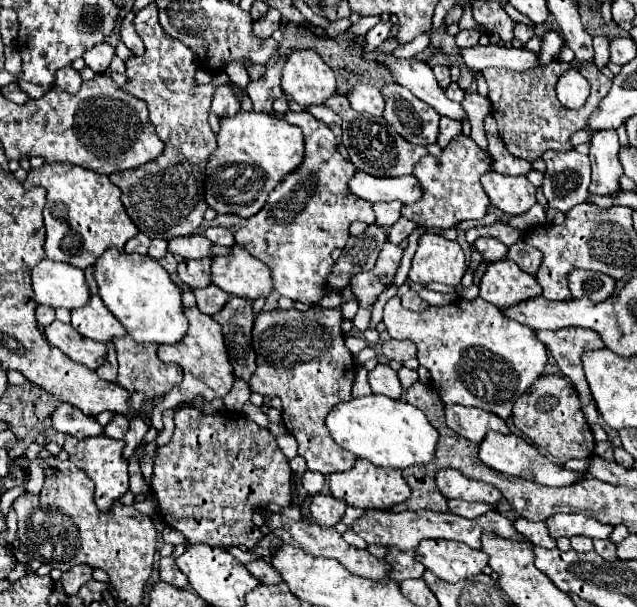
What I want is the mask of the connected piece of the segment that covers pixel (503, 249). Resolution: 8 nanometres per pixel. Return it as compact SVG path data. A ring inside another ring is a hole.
M477 238L473 242L475 250L485 258L485 260L503 260L507 256L507 246L499 242L497 238Z

